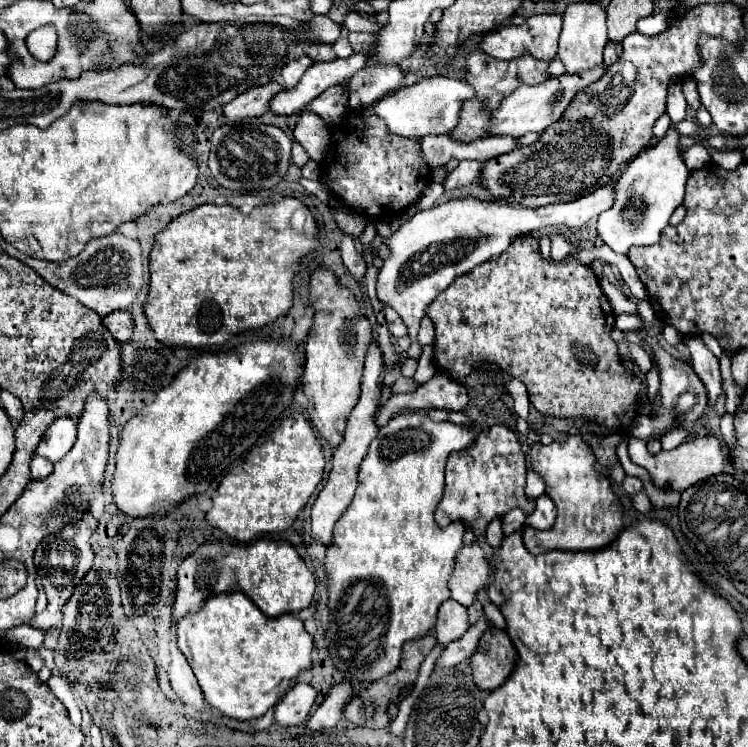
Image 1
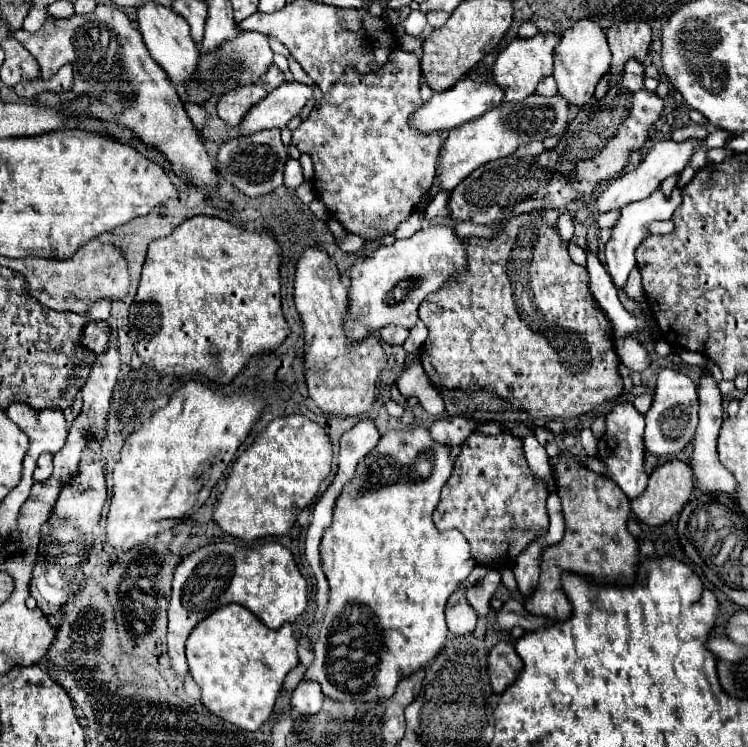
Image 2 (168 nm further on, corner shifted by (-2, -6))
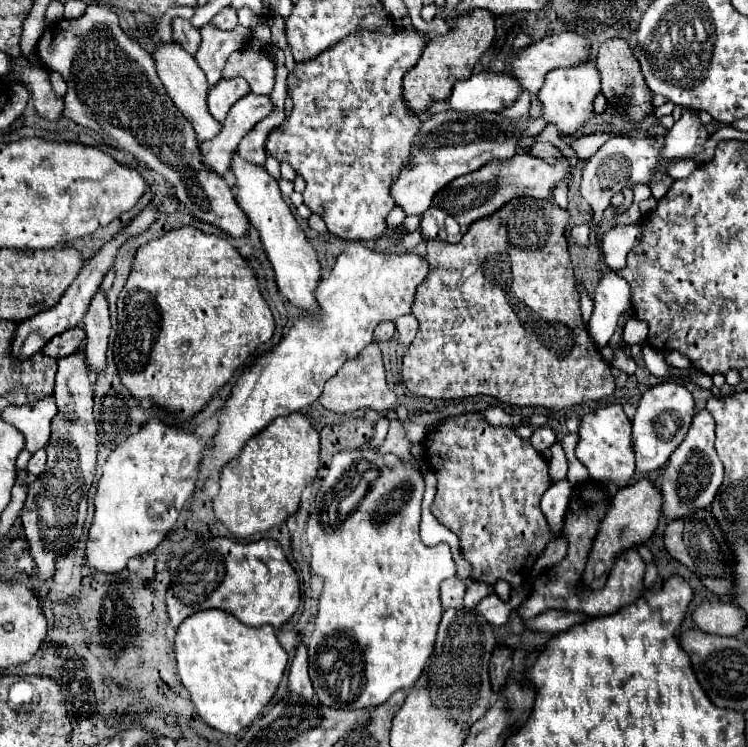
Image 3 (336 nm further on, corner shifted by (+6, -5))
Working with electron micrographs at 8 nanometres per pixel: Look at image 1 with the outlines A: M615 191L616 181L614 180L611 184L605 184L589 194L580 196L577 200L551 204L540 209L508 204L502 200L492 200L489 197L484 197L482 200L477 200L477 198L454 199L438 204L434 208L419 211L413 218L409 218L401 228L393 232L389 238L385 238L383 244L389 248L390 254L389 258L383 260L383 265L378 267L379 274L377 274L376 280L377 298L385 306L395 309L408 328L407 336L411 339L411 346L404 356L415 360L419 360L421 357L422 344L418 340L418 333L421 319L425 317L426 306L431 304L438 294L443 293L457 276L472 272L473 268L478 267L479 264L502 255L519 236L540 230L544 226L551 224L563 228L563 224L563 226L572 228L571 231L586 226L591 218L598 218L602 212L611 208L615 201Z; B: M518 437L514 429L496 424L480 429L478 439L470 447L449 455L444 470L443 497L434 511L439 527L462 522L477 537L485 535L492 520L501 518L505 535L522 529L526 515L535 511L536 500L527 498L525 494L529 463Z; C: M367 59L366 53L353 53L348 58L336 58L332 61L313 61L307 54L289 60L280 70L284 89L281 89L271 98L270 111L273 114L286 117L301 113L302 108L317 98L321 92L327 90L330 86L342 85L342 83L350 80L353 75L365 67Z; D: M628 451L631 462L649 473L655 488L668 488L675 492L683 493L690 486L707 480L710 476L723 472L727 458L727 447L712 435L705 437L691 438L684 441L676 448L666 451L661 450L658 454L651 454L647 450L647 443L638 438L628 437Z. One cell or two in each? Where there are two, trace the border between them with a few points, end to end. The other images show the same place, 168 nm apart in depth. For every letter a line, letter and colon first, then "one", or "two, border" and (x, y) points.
A: one
B: two, border (526, 514), (518, 507), (515, 507), (501, 518)
C: two, border (314, 61), (292, 87), (284, 89)
D: one

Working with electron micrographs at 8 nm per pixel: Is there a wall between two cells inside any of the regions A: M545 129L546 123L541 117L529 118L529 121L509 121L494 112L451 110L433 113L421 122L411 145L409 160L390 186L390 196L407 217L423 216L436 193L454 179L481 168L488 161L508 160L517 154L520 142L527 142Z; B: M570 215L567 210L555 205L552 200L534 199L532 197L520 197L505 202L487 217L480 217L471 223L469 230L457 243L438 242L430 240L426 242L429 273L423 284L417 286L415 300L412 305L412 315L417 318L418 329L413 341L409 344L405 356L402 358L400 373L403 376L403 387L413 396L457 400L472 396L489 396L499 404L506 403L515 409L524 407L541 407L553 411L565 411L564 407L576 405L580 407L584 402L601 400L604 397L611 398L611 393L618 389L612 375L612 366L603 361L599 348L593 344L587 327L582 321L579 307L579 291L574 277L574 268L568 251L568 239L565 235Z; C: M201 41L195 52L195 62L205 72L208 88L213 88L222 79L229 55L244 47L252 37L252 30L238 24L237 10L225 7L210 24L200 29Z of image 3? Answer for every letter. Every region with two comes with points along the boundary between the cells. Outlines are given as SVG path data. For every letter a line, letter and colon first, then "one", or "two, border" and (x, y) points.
A: one
B: one
C: two, border (209, 24), (225, 31), (238, 26)

